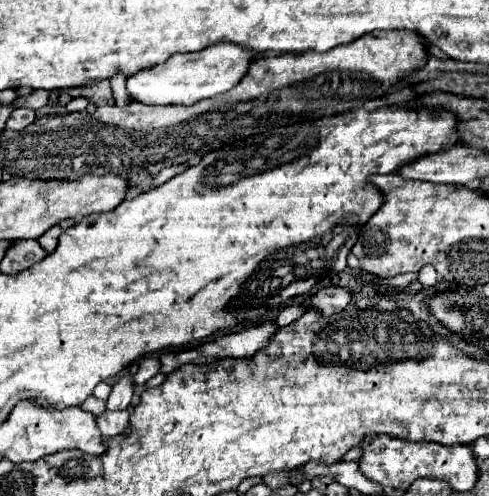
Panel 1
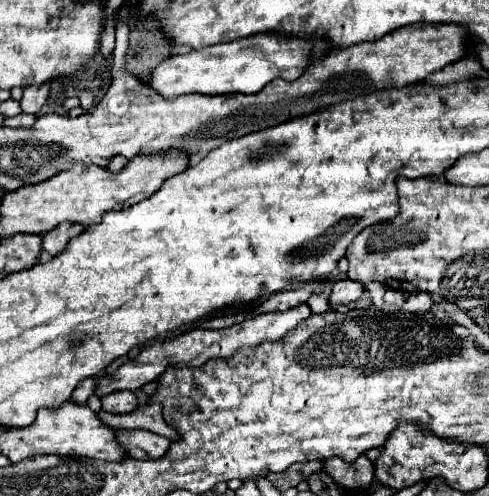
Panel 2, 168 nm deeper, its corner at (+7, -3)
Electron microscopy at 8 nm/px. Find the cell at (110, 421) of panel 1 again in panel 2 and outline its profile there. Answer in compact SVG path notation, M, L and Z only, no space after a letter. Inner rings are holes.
M120 429L118 441L130 451L134 459L160 459L170 449L170 441L166 437L144 429L134 429L134 431Z

